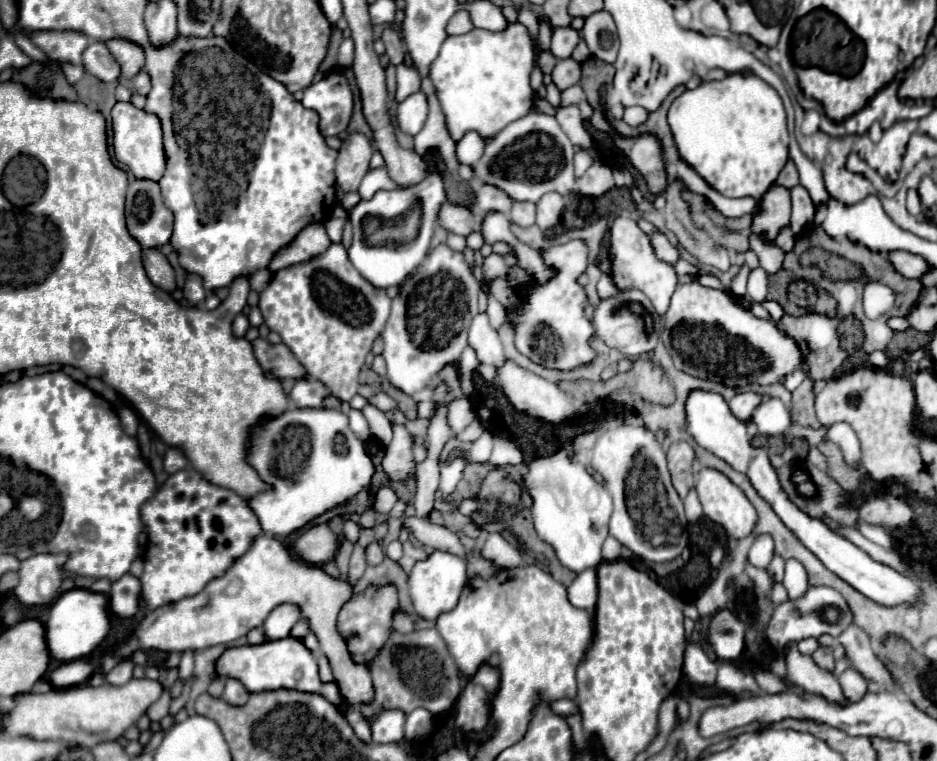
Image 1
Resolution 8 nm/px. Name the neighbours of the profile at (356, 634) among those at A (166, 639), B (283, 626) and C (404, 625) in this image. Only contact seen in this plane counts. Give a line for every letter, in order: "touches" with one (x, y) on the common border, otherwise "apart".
A: touches (343, 638)
B: apart
C: touches (393, 618)

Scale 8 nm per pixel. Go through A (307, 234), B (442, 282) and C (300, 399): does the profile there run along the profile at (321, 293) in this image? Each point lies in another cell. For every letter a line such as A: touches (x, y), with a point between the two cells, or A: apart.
A: touches (305, 260)
B: touches (388, 317)
C: touches (326, 387)

